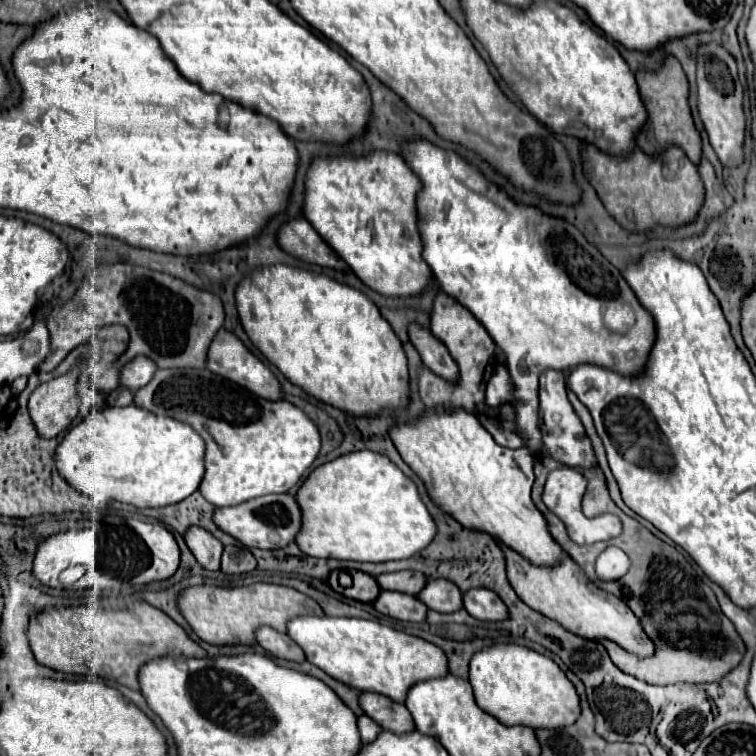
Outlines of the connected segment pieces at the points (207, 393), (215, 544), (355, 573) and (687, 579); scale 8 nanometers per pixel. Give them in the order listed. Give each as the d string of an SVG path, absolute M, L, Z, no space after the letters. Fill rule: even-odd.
M195 368L157 370L155 380L135 392L135 404L193 426L207 442L205 478L199 486L215 506L237 506L265 494L289 492L321 452L315 422L287 400L271 402L241 386Z
M191 526L185 532L185 542L197 562L207 568L207 570L219 570L219 560L223 552L223 544L205 528L201 526Z
M351 570L351 578L353 578L351 590L345 590L345 588L341 588L341 586L337 584L335 572L329 576L329 584L331 584L331 588L337 590L339 594L343 594L343 596L347 596L347 598L351 598L351 600L359 600L359 602L373 602L373 600L379 596L381 588L377 586L377 582L375 582L373 576L369 576L369 574L365 574L365 572L359 572L359 570Z
M541 454L541 460L535 462L535 466L533 466L535 468L533 470L535 472L533 502L539 508L539 512L545 516L553 540L589 574L589 578L597 586L615 594L617 598L621 598L633 610L633 614L641 622L641 628L645 630L645 634L655 644L655 652L649 658L641 658L637 654L629 654L627 650L623 650L621 646L617 646L609 640L601 640L603 646L607 648L613 664L619 670L623 670L631 676L637 676L637 678L641 678L649 684L675 684L675 682L701 684L701 682L715 682L723 674L727 674L727 670L731 670L731 666L735 666L735 662L739 662L743 658L745 644L741 642L741 638L739 638L735 626L731 624L731 620L721 612L713 590L699 580L697 572L687 562L687 558L675 546L665 544L655 534L651 534L645 526L641 526L637 520L623 514L615 506L615 502L609 496L605 476L603 476L599 466L583 468L585 478L589 480L589 486L587 486L587 492L585 492L585 498L583 498L583 514L587 518L595 518L599 514L611 512L611 514L621 518L623 532L621 532L619 538L613 538L613 540L607 540L607 542L575 544L569 538L569 534L565 530L565 524L551 510L547 510L547 506L543 506L543 502L541 502L541 492L543 492L543 484L547 480L547 474L551 470L555 470L557 466L561 466L561 464L555 458L547 456L547 454ZM607 546L617 546L631 558L629 572L619 580L605 582L605 580L597 578L597 574L595 574L593 562L597 560L597 556Z

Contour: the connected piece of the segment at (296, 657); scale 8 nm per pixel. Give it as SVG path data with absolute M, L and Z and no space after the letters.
M259 626L255 630L255 640L261 648L265 648L267 652L271 652L277 658L285 658L285 660L293 660L293 662L303 662L303 650L283 632L277 632L269 626Z

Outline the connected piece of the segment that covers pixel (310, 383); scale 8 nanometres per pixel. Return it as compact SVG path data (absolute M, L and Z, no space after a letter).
M273 264L257 266L251 274L243 276L235 288L235 304L249 340L293 384L301 386L317 400L349 414L375 414L381 408L397 408L407 404L409 374L401 342L393 334L389 322L381 316L379 308L361 290L337 282L325 274L315 274L311 270L287 264Z

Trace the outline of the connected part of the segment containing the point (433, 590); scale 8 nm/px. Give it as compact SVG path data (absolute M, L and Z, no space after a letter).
M427 580L425 588L417 594L417 598L435 612L455 612L463 608L461 590L449 580Z

